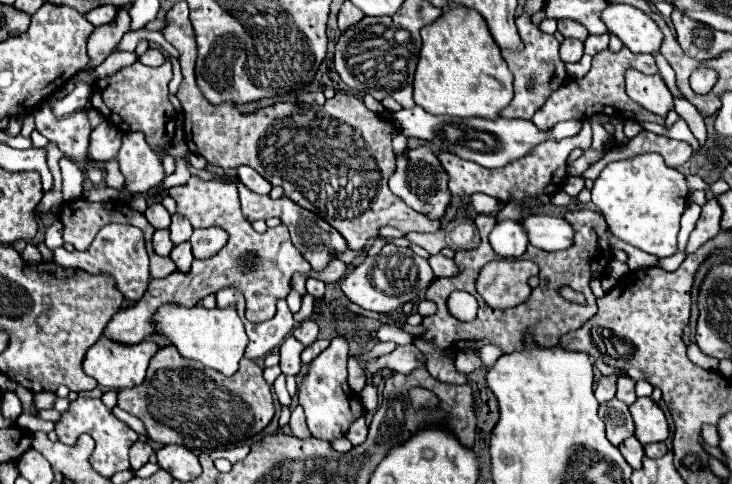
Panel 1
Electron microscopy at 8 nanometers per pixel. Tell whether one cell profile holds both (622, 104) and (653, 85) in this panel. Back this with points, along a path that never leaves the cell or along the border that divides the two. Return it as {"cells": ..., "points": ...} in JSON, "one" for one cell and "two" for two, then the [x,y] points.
{"cells":"two","points":[[658,75],[646,76],[646,74],[642,74],[638,70],[629,69],[625,74],[626,91],[631,100],[640,104],[649,112],[666,118]]}

